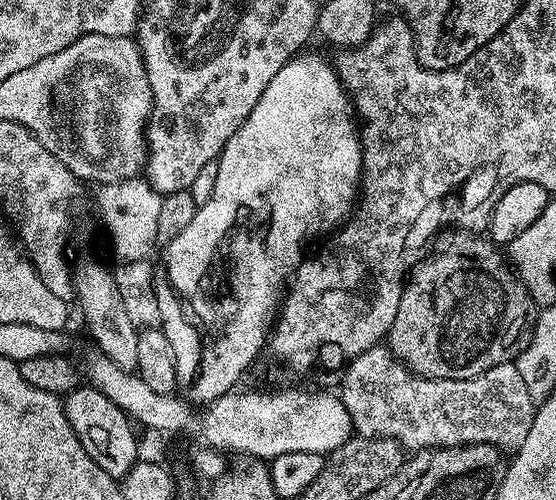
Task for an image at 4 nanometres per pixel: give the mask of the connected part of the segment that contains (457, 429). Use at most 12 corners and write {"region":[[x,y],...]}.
{"region":[[387,347],[338,395],[362,436],[515,454],[537,409],[512,362],[469,380]]}

